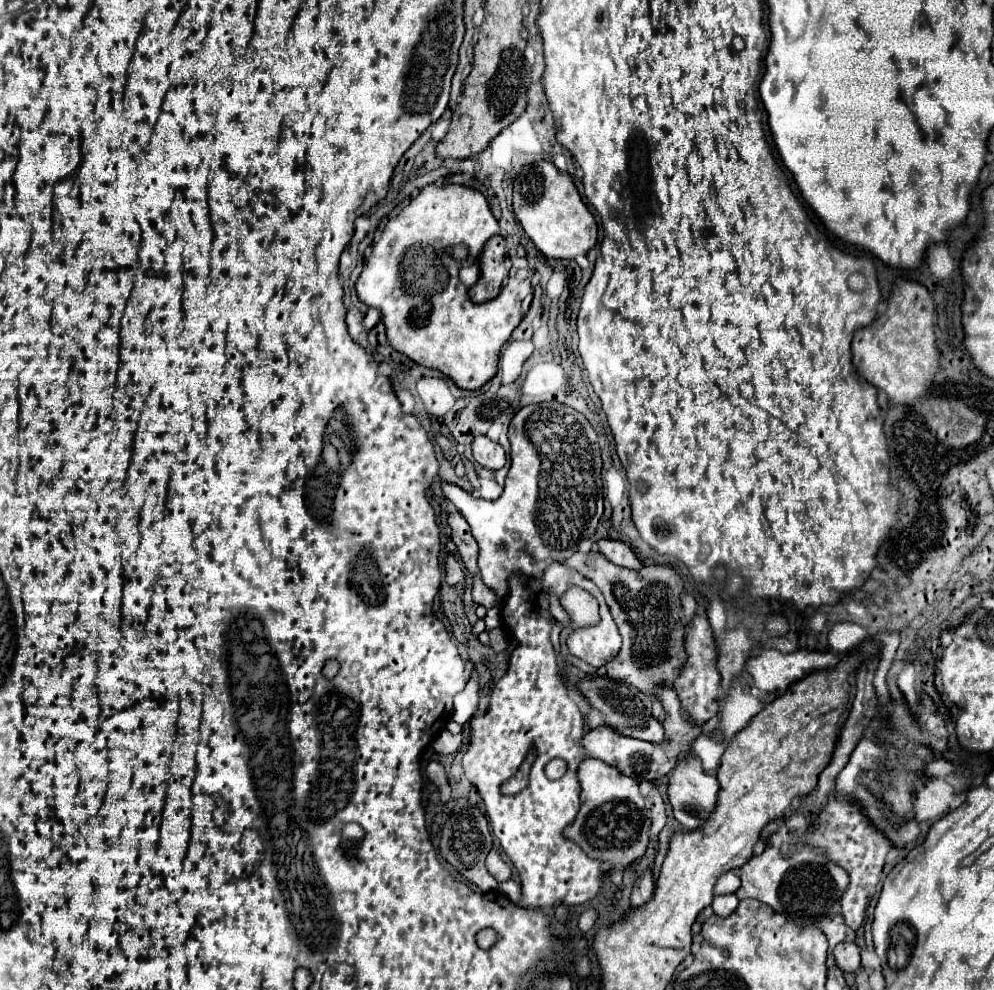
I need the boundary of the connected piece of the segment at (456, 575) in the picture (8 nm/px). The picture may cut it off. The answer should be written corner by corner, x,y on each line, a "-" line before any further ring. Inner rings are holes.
453,555
447,557
445,569
447,569
447,583
449,585
457,585
463,579
463,565

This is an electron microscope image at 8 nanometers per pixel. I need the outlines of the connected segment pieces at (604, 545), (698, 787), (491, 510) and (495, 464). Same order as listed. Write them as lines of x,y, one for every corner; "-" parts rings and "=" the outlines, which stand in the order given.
601,539
597,541
599,551
605,555
605,559
609,559
613,565
625,567
625,569
641,569
641,561
637,559
637,555
633,553
633,549
621,541
611,541
611,539
=
689,755
687,759
681,759
681,763
677,765
677,769
671,773
669,777
669,803
673,807
673,815
675,819
687,827
689,831
699,829
707,817
711,815
711,811
717,805
717,793
719,793
719,783
715,775
707,775
701,769
701,761
695,755
=
537,403
527,405
515,413
509,425
511,441
511,469
505,479
505,489
499,499
483,501
475,499
457,485
441,483
445,497
459,509
459,513
471,525
473,537
479,543
479,569
487,587
499,597
507,593
507,577
513,571
521,571
525,577
541,577
551,563
563,563
579,541
589,539
595,533
597,521
603,515
603,485
601,485
601,451
597,445
597,433
589,421
569,405
563,403
=
477,437
473,441
473,457
487,469
501,469
505,465
505,451
499,443
493,443
487,437

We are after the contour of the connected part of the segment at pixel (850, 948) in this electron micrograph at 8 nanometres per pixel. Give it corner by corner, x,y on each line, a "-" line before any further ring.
839,943
835,947
835,961
841,967
841,971
857,973
861,967
861,957
859,957
857,945
855,943

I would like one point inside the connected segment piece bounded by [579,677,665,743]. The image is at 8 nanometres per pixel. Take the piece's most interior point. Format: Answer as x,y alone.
622,709

